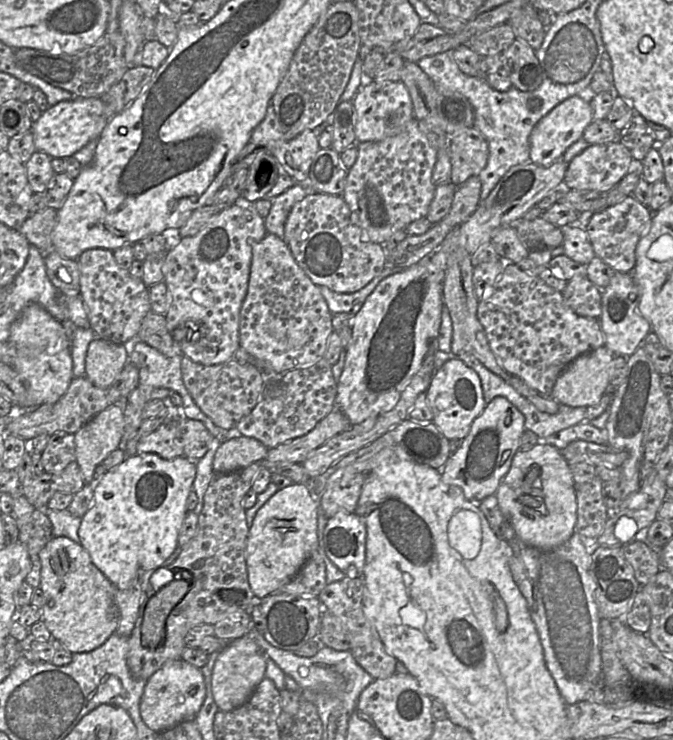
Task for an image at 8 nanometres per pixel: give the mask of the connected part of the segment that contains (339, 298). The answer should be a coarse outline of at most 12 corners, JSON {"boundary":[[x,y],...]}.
{"boundary":[[387,263],[365,287],[353,293],[319,289],[332,315],[354,316],[382,279],[402,270]]}

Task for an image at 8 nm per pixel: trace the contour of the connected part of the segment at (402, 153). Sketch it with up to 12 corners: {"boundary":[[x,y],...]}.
{"boundary":[[415,118],[356,143],[342,197],[375,243],[427,217],[438,152]]}

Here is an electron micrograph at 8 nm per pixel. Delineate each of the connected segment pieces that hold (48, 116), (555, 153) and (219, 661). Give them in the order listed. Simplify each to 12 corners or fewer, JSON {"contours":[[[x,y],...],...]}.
{"contours":[[[101,98],[45,110],[31,131],[37,151],[68,158],[99,138]],[[591,89],[533,128],[530,161],[550,166],[593,121]],[[251,637],[226,642],[211,677],[227,713],[264,679],[265,655]]]}

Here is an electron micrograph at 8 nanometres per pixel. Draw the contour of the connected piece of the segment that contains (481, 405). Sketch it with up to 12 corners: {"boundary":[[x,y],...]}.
{"boundary":[[456,355],[426,396],[432,422],[463,440],[486,406],[478,374]]}

